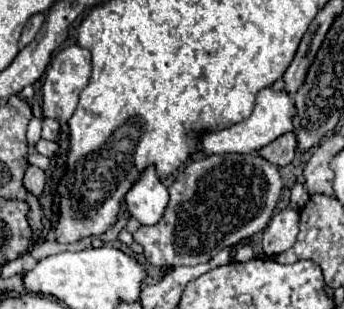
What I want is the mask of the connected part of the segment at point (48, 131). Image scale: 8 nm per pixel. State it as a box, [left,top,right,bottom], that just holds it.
[43,118,61,140]

